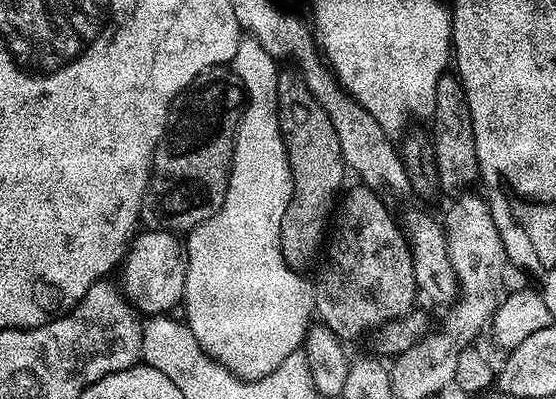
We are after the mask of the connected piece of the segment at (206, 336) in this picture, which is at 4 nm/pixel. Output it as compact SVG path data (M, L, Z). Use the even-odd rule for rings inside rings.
M250 37L240 38L237 53L233 60L233 67L238 72L239 79L245 85L243 115L239 118L239 128L235 130L235 141L238 149L233 153L231 176L221 209L217 209L217 213L213 217L205 220L200 227L194 227L186 236L187 276L185 277L181 307L182 310L187 310L185 322L188 329L193 333L193 337L197 337L197 345L201 345L203 352L210 359L215 359L222 367L231 371L231 374L236 375L238 379L250 381L252 379L264 379L269 373L273 373L273 369L277 369L277 365L281 365L281 361L285 361L285 357L289 357L289 353L298 351L304 346L307 338L307 328L312 326L313 316L315 315L315 288L308 280L307 283L303 280L304 276L300 272L288 267L286 261L281 257L281 249L279 248L281 221L285 217L285 209L291 200L291 170L289 169L287 154L283 148L283 138L279 132L279 114L277 113L277 77L280 68L277 66L277 60L269 53L265 53L261 44Z

